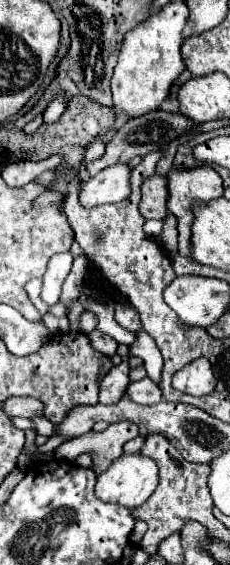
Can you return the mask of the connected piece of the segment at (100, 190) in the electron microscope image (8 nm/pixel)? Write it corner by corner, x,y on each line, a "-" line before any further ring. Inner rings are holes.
112,165
82,183
80,203
84,207
96,207
104,203
118,203
130,197
130,165

